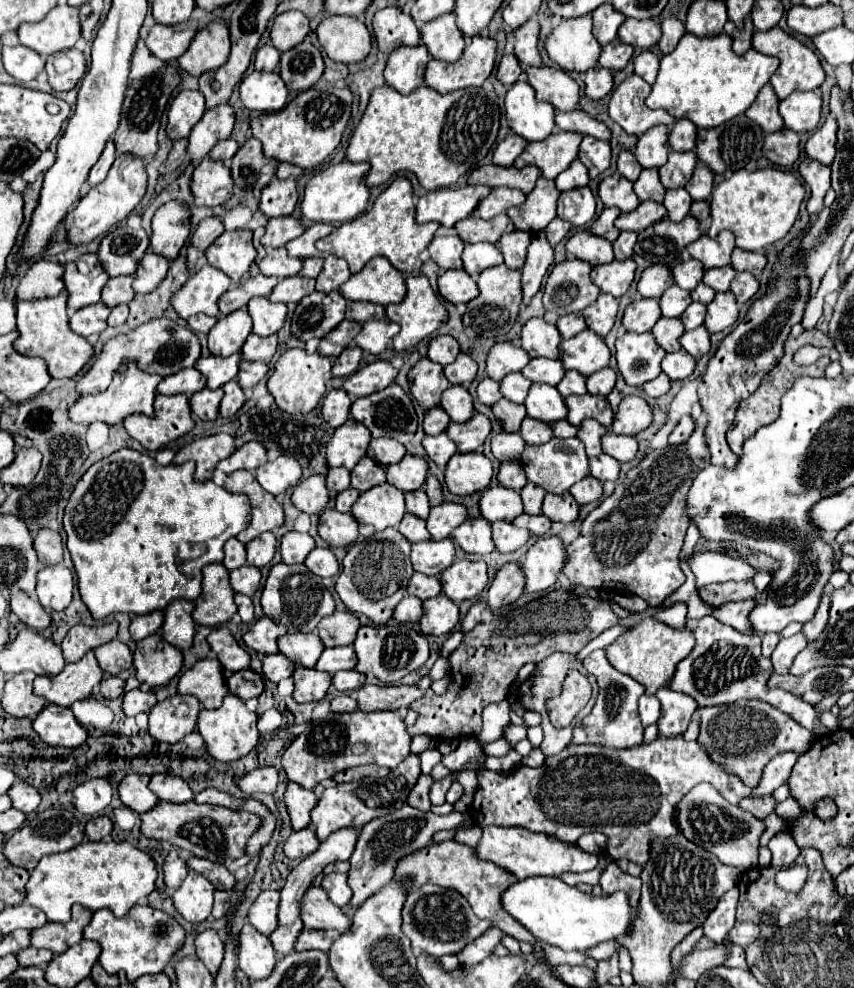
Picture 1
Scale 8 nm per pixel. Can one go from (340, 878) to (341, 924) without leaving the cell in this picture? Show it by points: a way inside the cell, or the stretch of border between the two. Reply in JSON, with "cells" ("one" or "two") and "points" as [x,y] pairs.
{"cells":"two","points":[[321,886],[323,889],[325,889],[325,891],[327,891],[329,899],[335,905],[337,905],[337,907],[341,908]]}

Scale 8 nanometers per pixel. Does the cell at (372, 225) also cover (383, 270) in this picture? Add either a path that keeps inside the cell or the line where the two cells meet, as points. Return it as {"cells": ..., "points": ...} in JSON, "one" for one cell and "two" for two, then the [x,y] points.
{"cells":"two","points":[[352,274],[359,273],[371,259],[378,256],[386,257],[395,269],[404,274]]}

